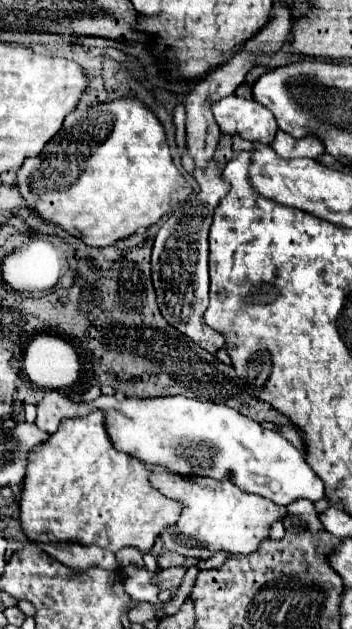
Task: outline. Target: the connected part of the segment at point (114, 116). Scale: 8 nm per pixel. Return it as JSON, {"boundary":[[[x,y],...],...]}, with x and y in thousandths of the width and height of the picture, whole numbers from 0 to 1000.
{"boundary":[[[338,156],[270,169],[219,169],[202,178],[162,216],[145,219],[111,248],[77,251],[48,270],[48,302],[88,340],[151,353],[202,375],[230,378],[247,391],[298,394],[384,372],[395,362],[423,362],[463,340],[526,321],[543,296],[491,261],[469,207],[435,178],[384,156]]]}

